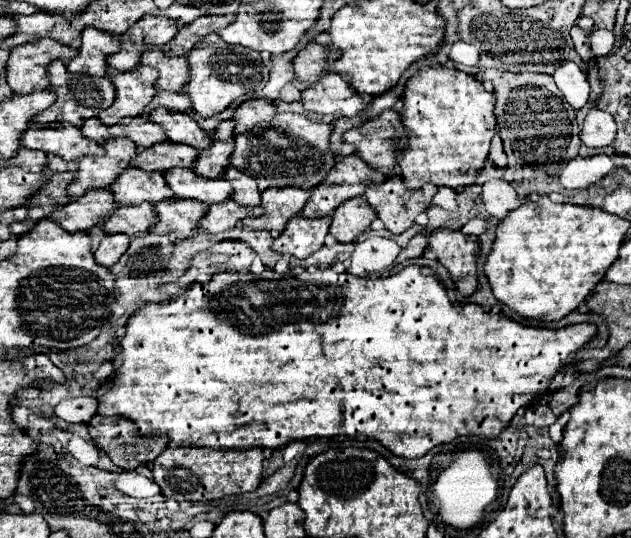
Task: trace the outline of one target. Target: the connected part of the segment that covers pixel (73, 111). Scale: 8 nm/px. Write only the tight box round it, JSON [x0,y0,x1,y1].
[32,62,114,126]

